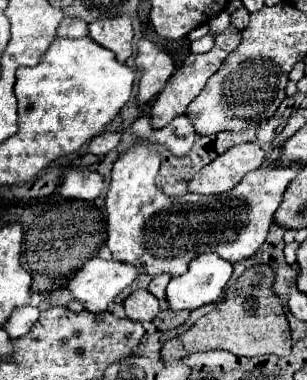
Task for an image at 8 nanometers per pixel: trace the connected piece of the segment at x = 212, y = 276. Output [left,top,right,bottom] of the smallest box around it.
[167,252,231,312]

